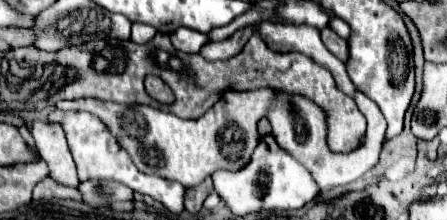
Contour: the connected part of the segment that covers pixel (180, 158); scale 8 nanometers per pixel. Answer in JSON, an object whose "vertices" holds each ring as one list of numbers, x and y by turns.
{"vertices":[[260,88,260,90,226,90,220,100,206,110,204,116,196,120,182,120,172,112,164,112,160,108,136,104,116,104,104,100,74,100,74,102,58,102,58,110,84,110,98,116,112,136,120,142,120,146,130,154,132,162,142,168,146,174,156,174,162,178,170,178,180,182,182,186,196,186,206,176,214,174,220,168,238,170,248,164,252,150,258,144,256,122,260,118,268,118,272,124,272,134,292,156,296,156,304,166,312,172,314,180,320,186,344,186,364,176,370,168,376,166,378,158,372,154,336,154,328,150,326,142,326,112,316,106,310,98,300,94,288,94,282,90]]}

